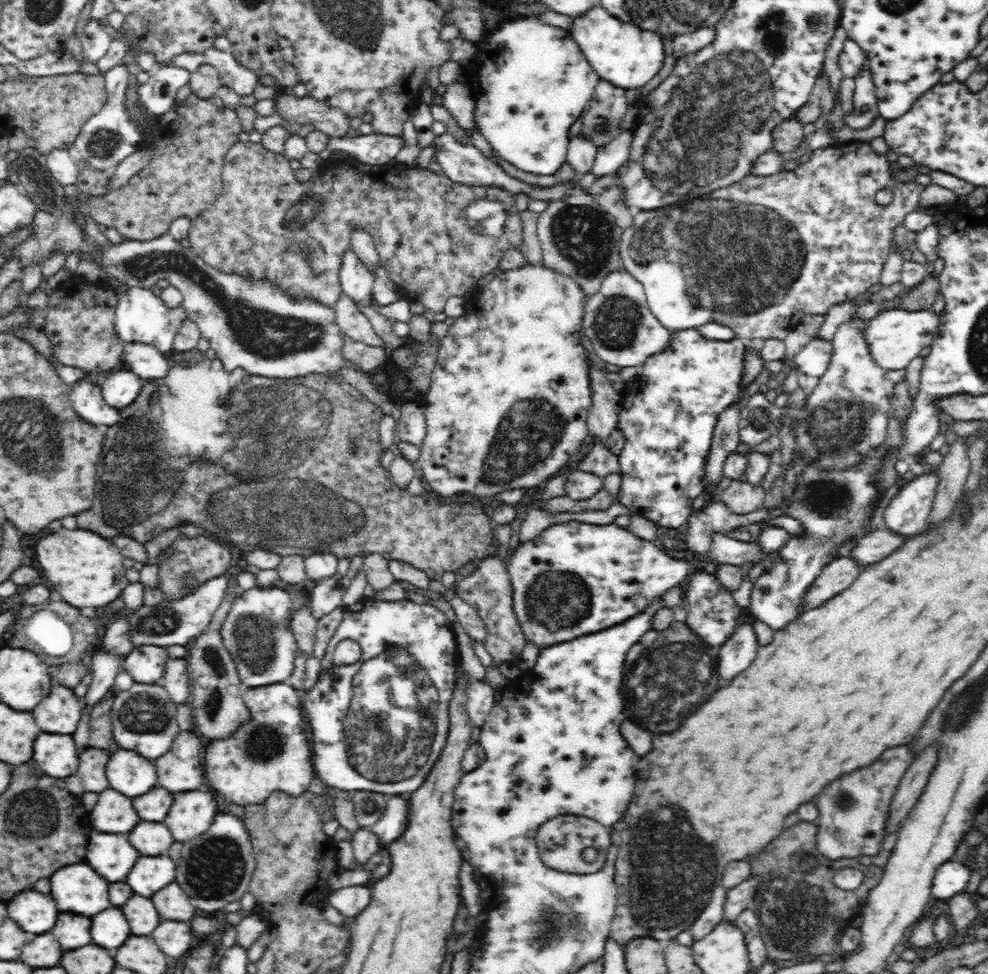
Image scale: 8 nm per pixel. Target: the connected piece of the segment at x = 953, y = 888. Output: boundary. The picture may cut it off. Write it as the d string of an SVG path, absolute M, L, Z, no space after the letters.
M949 859L936 867L931 888L932 899L950 899L962 893L971 877L966 863Z

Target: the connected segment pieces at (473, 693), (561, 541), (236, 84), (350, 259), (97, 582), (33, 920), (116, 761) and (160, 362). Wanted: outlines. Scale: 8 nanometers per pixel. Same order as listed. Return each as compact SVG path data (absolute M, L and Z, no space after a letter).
M471 680L467 687L467 711L470 715L470 722L479 728L488 718L488 714L495 708L495 690L484 681Z
M568 521L546 528L530 542L519 543L511 555L505 558L505 569L508 571L511 585L513 610L521 625L521 630L529 643L548 649L550 646L569 642L586 634L596 634L616 623L638 615L642 608L663 595L670 588L679 585L688 574L706 568L706 564L746 566L746 564L772 563L780 560L780 553L764 553L760 543L743 542L730 538L723 533L714 534L711 549L707 558L698 560L673 559L666 555L662 547L653 541L647 541L630 533L625 524L614 522L592 524L580 521Z
M216 47L207 48L201 53L186 53L176 57L171 63L173 66L185 68L192 74L201 64L214 67L221 78L223 85L232 88L242 96L252 95L258 84L258 76L253 70L245 69L231 53Z
M354 249L343 252L340 263L339 282L342 292L354 302L369 303L373 298L375 277L356 255Z
M58 530L42 538L36 546L36 556L44 576L50 580L54 590L72 606L106 606L114 602L124 588L130 584L124 572L124 558L120 550L106 538L88 530Z
M26 890L8 902L8 916L14 918L24 932L44 934L54 928L58 908L52 896L36 890Z
M123 749L112 754L106 766L106 776L110 780L110 788L128 796L142 796L156 786L154 764L136 752Z
M141 342L127 345L123 350L122 362L142 380L146 378L164 378L170 367L166 355L156 347Z

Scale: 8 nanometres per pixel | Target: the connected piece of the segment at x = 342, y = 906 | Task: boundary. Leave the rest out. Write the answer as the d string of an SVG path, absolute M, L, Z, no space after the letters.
M349 886L335 889L327 899L336 910L340 911L340 914L351 921L368 906L372 900L372 892L367 886Z

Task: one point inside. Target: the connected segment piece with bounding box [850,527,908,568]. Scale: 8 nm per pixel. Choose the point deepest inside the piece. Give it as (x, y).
(880, 543)

